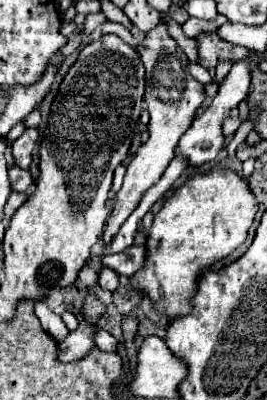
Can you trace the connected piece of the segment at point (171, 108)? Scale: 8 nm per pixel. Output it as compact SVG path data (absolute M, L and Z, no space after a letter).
M159 21L157 27L147 31L143 41L149 41L149 43L145 43L141 47L137 45L137 51L139 51L141 61L143 61L143 65L147 69L145 101L147 101L147 109L151 113L149 141L139 147L137 155L127 165L127 175L125 175L123 187L119 189L119 193L115 197L113 211L111 211L111 215L107 219L107 225L103 229L101 241L105 245L109 241L113 241L115 233L119 231L123 221L133 213L133 209L137 207L143 193L161 179L161 175L167 169L169 161L175 157L175 145L179 143L181 135L191 127L191 123L195 119L195 113L197 113L197 109L201 107L201 103L205 99L205 87L191 77L189 59L181 51L181 47L177 45L177 41L169 35L169 31L165 27L165 21Z

